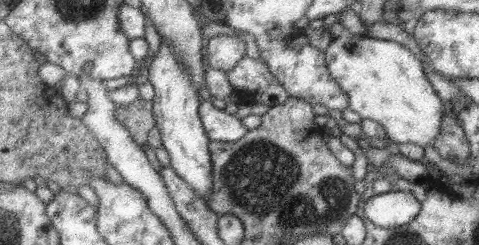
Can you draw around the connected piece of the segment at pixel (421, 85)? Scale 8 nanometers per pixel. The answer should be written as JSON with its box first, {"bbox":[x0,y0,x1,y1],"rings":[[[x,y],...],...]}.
{"bbox":[322,30,452,147],"rings":[[[343,30],[337,37],[332,38],[326,51],[322,53],[328,74],[348,98],[349,110],[357,113],[361,120],[380,123],[390,143],[413,143],[422,147],[431,145],[438,135],[442,115],[452,110],[436,95],[434,88],[428,82],[428,77],[424,74],[422,63],[412,51],[396,41],[351,34]]]}

